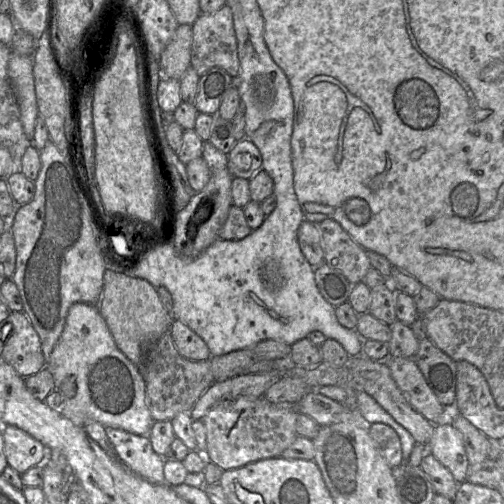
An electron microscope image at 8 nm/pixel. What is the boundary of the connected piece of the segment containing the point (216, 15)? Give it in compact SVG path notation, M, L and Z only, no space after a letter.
M224 5L211 14L200 14L192 24L191 67L199 76L212 67L224 69L231 77L238 77L240 62L237 38L233 24L233 14L229 6Z

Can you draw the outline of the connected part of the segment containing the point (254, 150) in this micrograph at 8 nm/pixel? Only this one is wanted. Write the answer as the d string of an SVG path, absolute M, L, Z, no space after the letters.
M248 138L237 141L227 154L227 169L232 178L250 180L262 167L262 156L257 146Z

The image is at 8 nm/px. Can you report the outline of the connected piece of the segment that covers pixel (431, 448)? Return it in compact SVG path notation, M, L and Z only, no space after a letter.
M449 422L434 426L428 444L428 453L440 461L453 475L457 483L467 480L470 464L461 433Z

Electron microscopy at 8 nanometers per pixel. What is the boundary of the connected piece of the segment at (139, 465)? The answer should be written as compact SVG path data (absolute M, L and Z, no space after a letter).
M105 427L105 432L118 459L133 473L154 484L165 484L165 458L155 453L149 438L113 427Z

